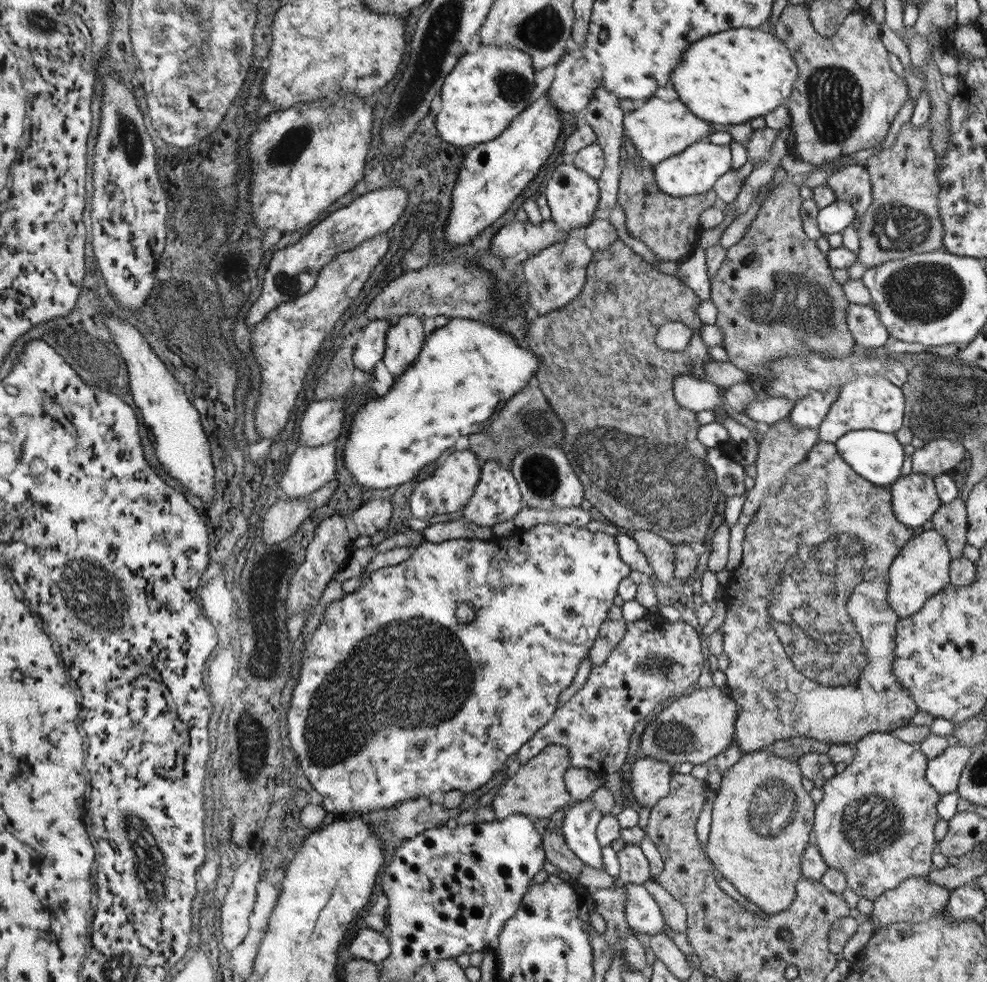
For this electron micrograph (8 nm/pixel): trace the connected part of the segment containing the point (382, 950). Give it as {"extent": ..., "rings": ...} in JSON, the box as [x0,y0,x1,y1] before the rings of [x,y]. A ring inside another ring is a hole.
{"extent":[349,930,391,966],"rings":[[[359,930],[349,944],[353,960],[369,960],[381,966],[391,956],[391,940],[375,930]]]}

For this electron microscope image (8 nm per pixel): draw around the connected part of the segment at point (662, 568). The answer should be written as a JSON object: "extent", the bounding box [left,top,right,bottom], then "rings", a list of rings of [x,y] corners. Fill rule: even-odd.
{"extent":[629,532,675,586],"rings":[[[629,532],[631,540],[637,542],[653,568],[653,576],[665,586],[675,578],[675,544],[659,538],[653,532]]]}

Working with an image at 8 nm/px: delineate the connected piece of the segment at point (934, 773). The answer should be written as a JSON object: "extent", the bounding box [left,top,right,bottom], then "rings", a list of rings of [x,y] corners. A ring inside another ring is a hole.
{"extent":[925,744,971,796],"rings":[[[949,744],[949,746],[945,746],[941,756],[927,762],[927,770],[925,770],[927,778],[925,780],[941,796],[957,794],[959,778],[961,778],[965,764],[969,762],[969,758],[971,758],[971,748]]]}

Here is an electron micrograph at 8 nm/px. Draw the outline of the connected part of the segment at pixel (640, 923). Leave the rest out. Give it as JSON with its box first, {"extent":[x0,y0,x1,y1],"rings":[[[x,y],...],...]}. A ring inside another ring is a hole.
{"extent":[625,884,665,936],"rings":[[[625,884],[627,894],[627,924],[631,932],[657,936],[665,932],[665,920],[661,916],[663,908],[651,900],[643,886]]]}

